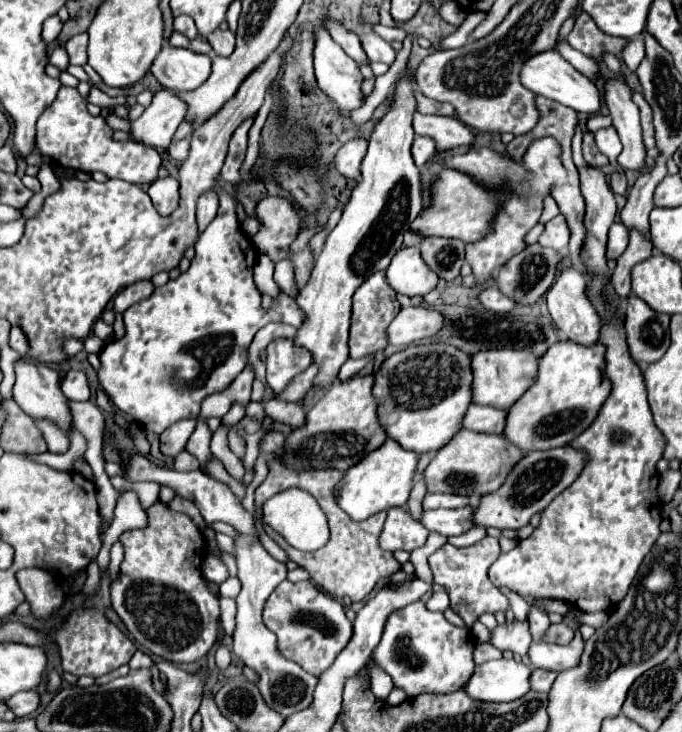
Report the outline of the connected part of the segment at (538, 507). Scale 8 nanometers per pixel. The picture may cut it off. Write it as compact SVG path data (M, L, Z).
M571 446L553 448L547 452L531 452L523 456L507 474L505 482L499 490L489 492L481 496L479 504L473 506L473 524L481 528L499 528L499 530L521 530L529 524L531 516L539 514L543 508L547 508L567 486L571 486L581 468L585 464L585 456L579 450L573 450Z

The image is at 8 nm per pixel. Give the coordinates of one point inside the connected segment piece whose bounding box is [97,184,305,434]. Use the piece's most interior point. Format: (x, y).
(189, 339)

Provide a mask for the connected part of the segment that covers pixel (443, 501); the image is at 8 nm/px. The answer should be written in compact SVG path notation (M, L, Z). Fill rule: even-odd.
M427 494L423 500L423 508L463 508L469 504L467 496L457 494Z

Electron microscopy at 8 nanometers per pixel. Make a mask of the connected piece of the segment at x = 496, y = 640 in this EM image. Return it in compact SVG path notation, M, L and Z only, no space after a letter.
M513 622L513 624L501 624L493 630L491 636L491 644L493 646L507 646L509 652L515 655L527 656L529 644L531 644L531 636L529 636L529 626L527 622Z

